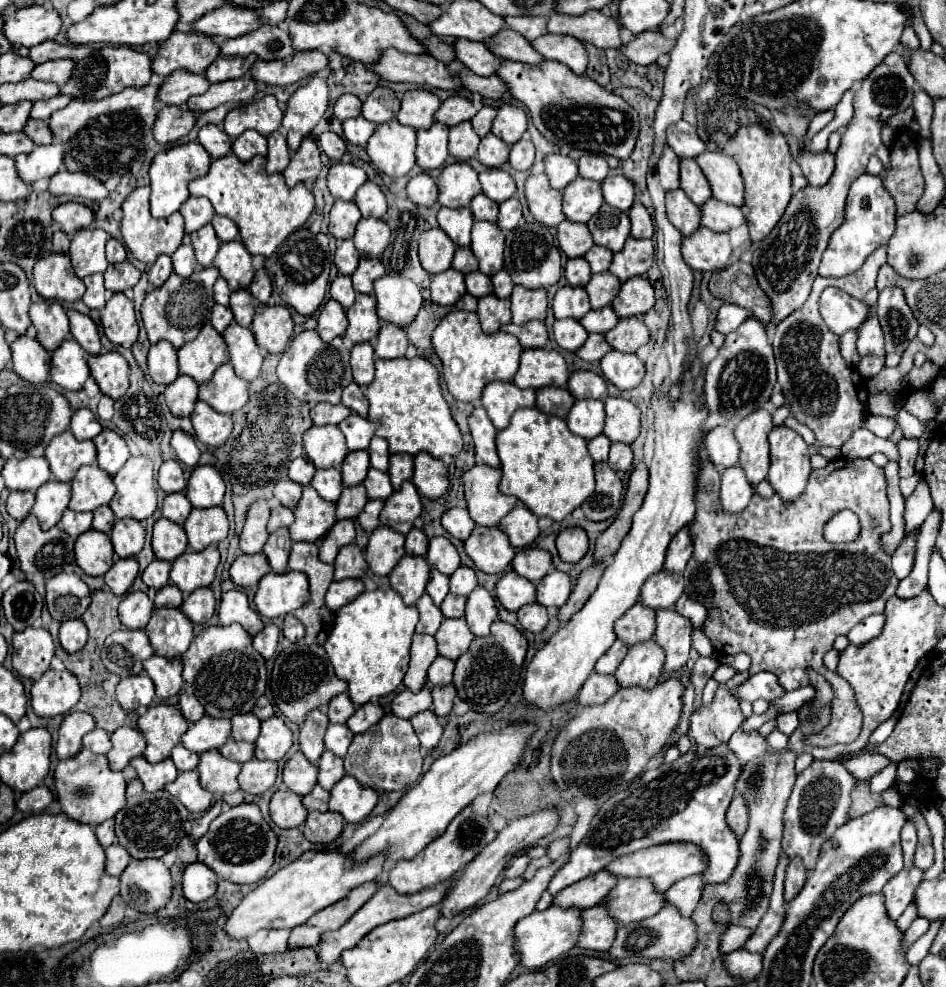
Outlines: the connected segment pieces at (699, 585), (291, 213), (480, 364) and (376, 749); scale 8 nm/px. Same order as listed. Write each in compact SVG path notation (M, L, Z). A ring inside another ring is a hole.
M702 456L700 492L696 496L696 518L692 520L694 554L684 570L686 594L706 606L710 618L704 632L718 654L744 652L752 658L750 674L762 670L774 672L780 686L790 692L808 686L806 668L812 666L822 676L828 674L822 658L832 650L834 638L848 634L860 620L884 612L884 604L894 596L898 578L892 572L890 556L882 548L880 534L890 532L889 501L886 496L884 470L870 458L836 458L822 470L812 470L808 488L796 504L784 506L778 496L762 500L758 494L738 512L726 512L720 502L720 474ZM840 510L852 510L860 518L860 534L852 542L832 544L824 540L826 522Z
M226 154L224 158L212 160L210 172L202 178L192 180L190 194L204 196L214 204L216 214L228 216L236 222L242 242L250 254L270 256L292 232L304 226L310 218L316 200L310 188L302 182L288 188L282 174L266 174L266 158L256 156L250 162L242 162L236 154Z
M450 312L440 320L432 334L432 346L444 364L444 378L448 392L460 402L474 402L480 398L482 388L492 380L510 382L518 370L522 346L512 334L494 332L484 334L476 312Z
M386 714L378 724L368 728L362 734L356 734L348 754L344 756L346 774L354 776L360 784L366 784L374 790L406 790L422 776L422 746L410 724L394 714Z

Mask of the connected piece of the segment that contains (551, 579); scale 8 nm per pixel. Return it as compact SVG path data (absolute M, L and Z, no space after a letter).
M558 570L548 572L548 576L544 576L542 580L536 582L536 598L542 606L560 608L562 604L566 604L570 590L572 590L570 578Z

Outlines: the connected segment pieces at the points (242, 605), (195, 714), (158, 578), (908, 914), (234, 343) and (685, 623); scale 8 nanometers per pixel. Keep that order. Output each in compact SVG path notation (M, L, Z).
M242 590L224 592L224 596L220 598L220 604L218 604L218 618L220 618L222 626L230 626L234 622L242 624L242 628L250 636L256 636L264 628L260 614L248 606L248 598Z
M182 694L178 706L180 706L180 712L184 714L184 718L186 718L188 722L198 722L198 720L204 716L204 708L202 708L202 704L196 700L196 696Z
M154 560L148 564L148 568L142 572L142 580L150 588L162 588L170 582L170 562L164 560Z
M912 902L912 904L904 910L904 914L896 920L896 924L898 924L902 930L906 930L906 928L916 920L916 916L918 916L918 912L916 912L916 904Z
M232 322L224 330L222 336L228 344L230 362L234 366L236 376L240 376L246 382L252 382L260 374L260 366L262 366L262 360L264 360L260 348L258 348L258 344L252 336L252 330Z
M674 608L668 610L656 610L656 634L654 640L664 648L666 662L664 670L674 672L680 670L686 660L688 652L692 648L692 622L678 614Z

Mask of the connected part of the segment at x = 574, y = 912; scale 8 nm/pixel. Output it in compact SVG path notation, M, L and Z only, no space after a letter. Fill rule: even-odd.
M550 906L544 912L532 912L516 924L516 948L520 952L520 964L526 968L540 968L570 948L576 946L576 940L582 932L582 910L580 908L562 908Z

